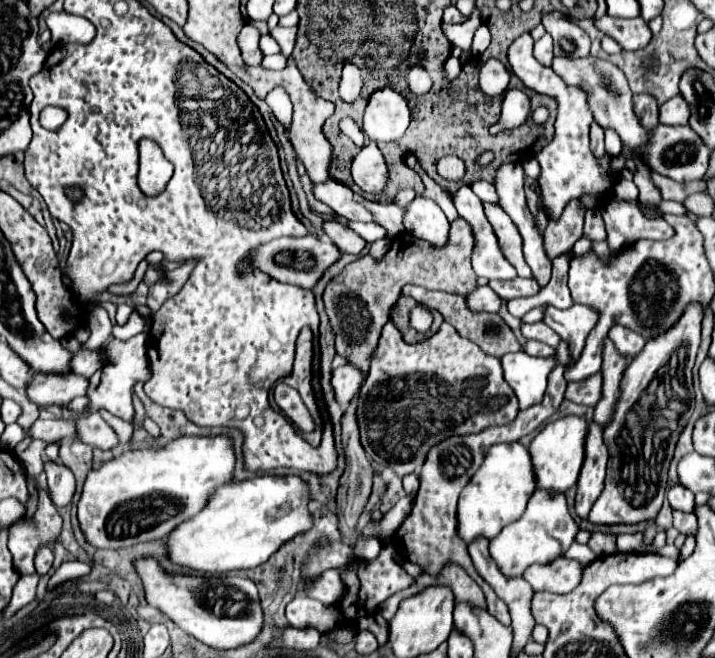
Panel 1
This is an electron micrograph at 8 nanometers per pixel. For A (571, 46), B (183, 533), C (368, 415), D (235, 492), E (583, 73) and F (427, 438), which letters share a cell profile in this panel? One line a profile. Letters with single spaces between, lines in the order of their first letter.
A
B D
C F
E

